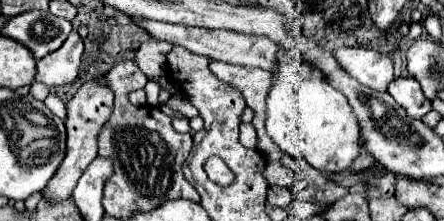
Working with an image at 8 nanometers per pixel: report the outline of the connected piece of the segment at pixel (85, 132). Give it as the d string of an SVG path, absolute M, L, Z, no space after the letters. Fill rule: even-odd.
M98 79L88 81L80 87L80 91L66 103L68 111L66 111L66 129L68 129L68 151L64 161L60 163L56 175L50 179L50 183L46 185L46 189L42 191L42 197L54 205L54 203L62 203L66 199L72 197L72 191L78 183L78 179L82 177L82 171L86 171L86 167L96 159L96 151L98 151L98 143L96 137L102 129L102 125L106 123L106 119L112 113L112 91L108 87L104 87Z

